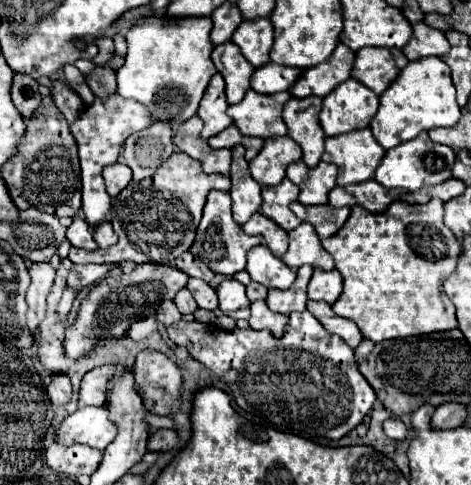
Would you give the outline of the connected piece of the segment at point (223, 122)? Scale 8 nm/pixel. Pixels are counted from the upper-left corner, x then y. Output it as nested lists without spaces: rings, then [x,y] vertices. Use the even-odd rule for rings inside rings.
[[[216,74],[204,96],[202,96],[202,102],[200,102],[200,108],[198,108],[198,116],[204,120],[204,130],[202,130],[202,138],[208,140],[212,136],[216,136],[218,132],[222,132],[224,128],[228,128],[232,124],[230,116],[226,114],[226,96],[224,96],[224,80],[220,74]]]

